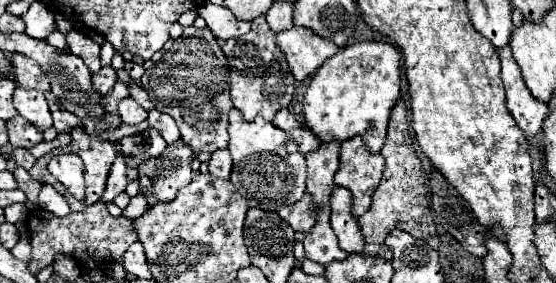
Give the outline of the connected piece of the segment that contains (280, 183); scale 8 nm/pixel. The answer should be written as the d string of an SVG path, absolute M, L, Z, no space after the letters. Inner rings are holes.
M229 111L229 149L235 167L253 167L253 171L269 171L269 185L273 185L273 205L275 211L283 205L297 203L305 193L305 179L307 167L305 157L297 151L297 145L285 131L277 129L273 123L257 117L253 123L247 123L241 111Z

